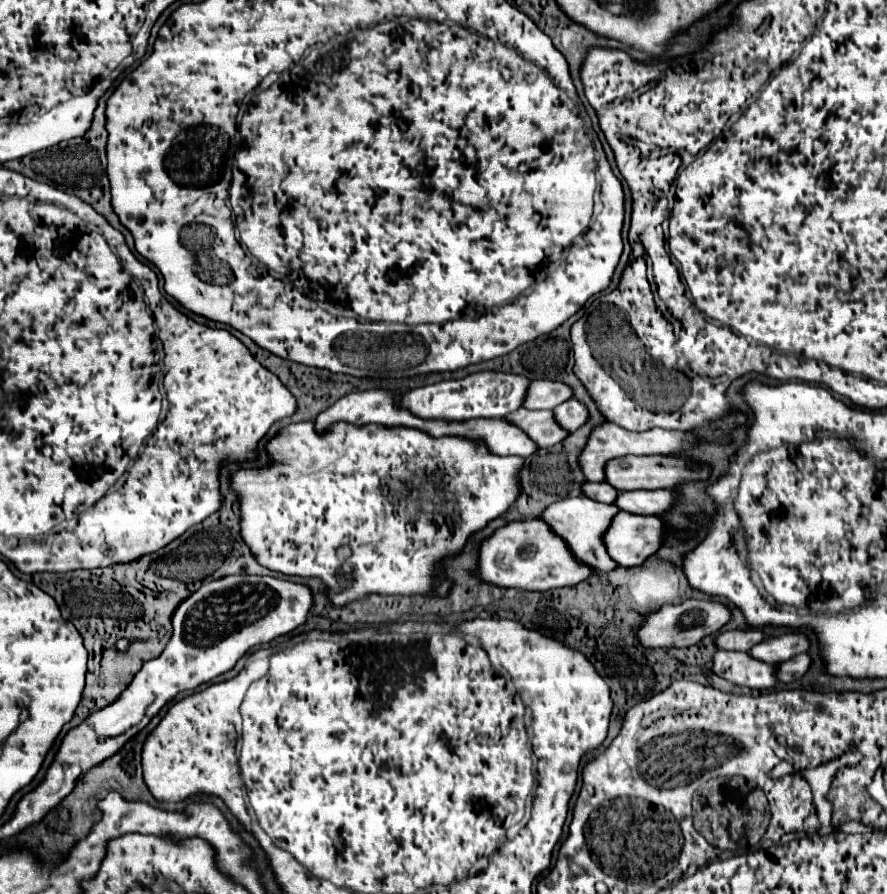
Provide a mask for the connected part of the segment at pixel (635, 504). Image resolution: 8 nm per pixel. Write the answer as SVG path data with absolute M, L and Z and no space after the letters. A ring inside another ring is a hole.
M635 490L635 492L619 492L613 504L623 512L649 516L649 514L661 514L667 508L671 508L675 498L677 494L671 490Z

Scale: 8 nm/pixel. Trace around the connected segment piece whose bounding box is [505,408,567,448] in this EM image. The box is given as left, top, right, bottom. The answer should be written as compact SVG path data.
M519 408L509 416L505 416L505 420L521 428L539 448L559 444L567 436L565 432L561 432L561 428L557 428L557 424L553 424L553 412L545 410L529 412L525 408Z

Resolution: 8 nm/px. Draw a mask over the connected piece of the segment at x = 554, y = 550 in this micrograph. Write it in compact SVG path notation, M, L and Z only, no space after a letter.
M539 518L509 522L503 528L497 528L479 546L477 578L499 588L545 592L551 588L579 584L591 574L593 570L589 566L581 566L581 562L575 562L567 544L559 536L555 536Z

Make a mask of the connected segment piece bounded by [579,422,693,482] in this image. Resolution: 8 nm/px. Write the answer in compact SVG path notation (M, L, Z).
M603 422L591 430L585 448L579 452L579 468L589 482L603 482L605 476L601 468L605 466L605 460L625 456L625 454L663 454L665 456L677 450L691 448L691 442L693 442L693 436L687 432L675 432L675 430L663 430L663 428L653 428L645 432L629 432L613 422Z

